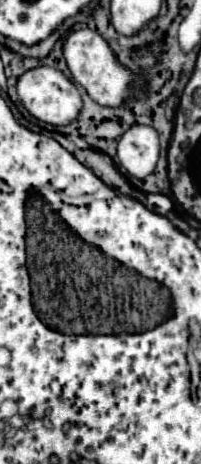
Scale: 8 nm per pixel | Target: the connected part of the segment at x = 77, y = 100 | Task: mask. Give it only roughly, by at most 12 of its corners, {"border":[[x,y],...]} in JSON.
{"border":[[37,66],[17,96],[37,120],[63,126],[83,106],[63,72]]}

